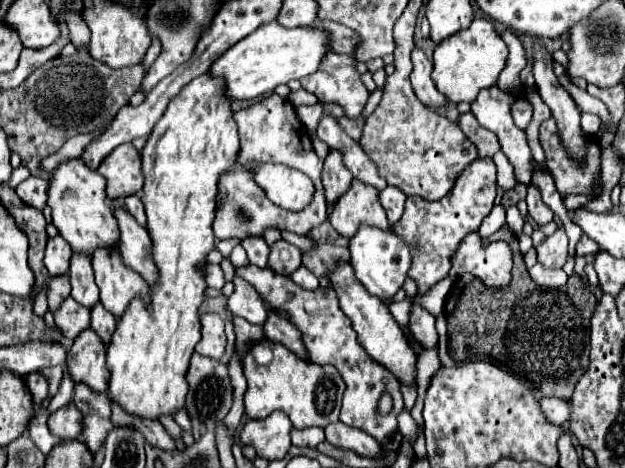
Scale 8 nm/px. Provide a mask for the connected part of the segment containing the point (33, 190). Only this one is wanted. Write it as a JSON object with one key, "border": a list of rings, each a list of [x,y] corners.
{"border":[[[28,177],[26,181],[22,181],[18,187],[16,187],[16,193],[18,197],[30,205],[30,207],[36,207],[36,209],[44,209],[46,205],[46,195],[48,191],[48,181],[42,179],[42,177]]]}

